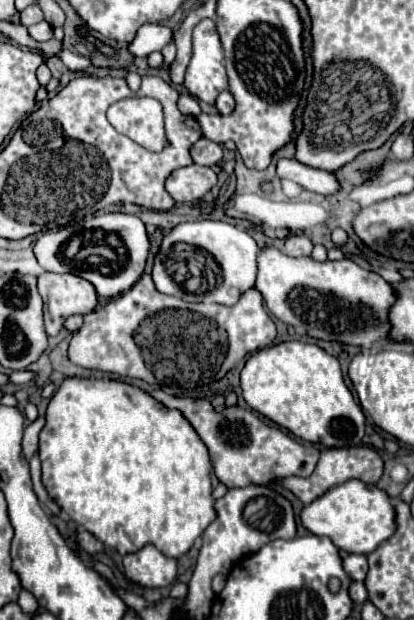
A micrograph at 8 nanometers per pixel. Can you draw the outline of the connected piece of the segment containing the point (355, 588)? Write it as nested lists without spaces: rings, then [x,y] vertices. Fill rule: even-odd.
[[[354,582],[354,584],[350,586],[350,598],[352,598],[354,602],[360,602],[360,604],[368,600],[368,590],[366,590],[364,582]]]

